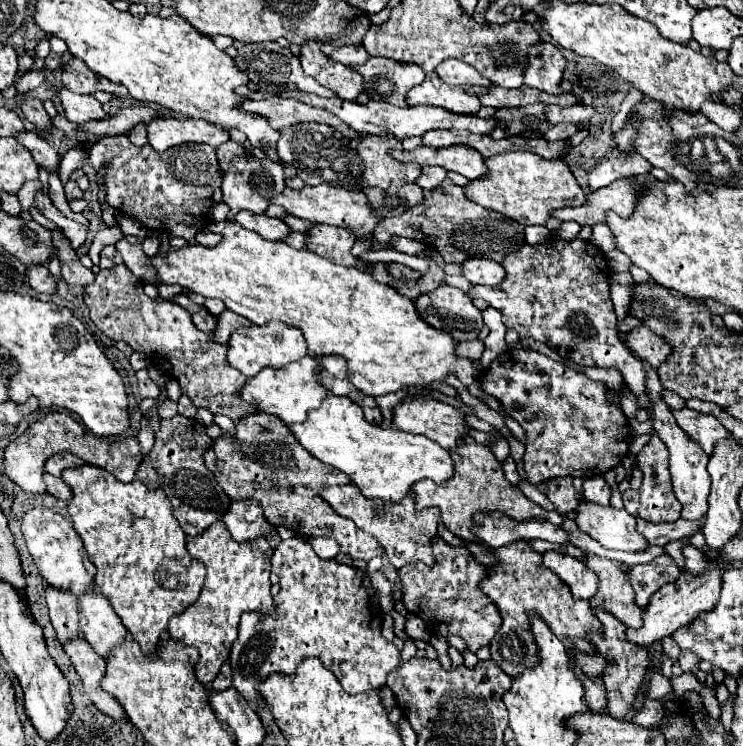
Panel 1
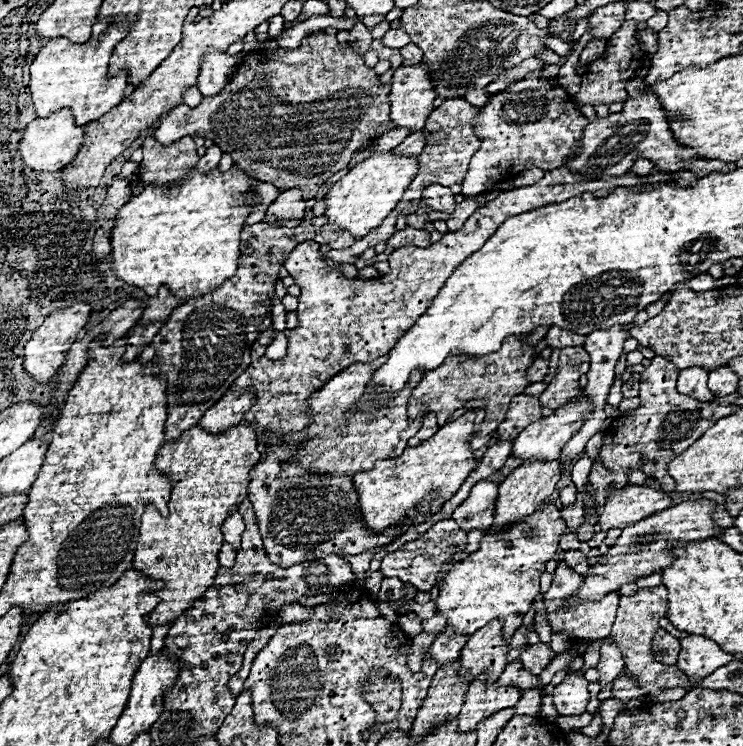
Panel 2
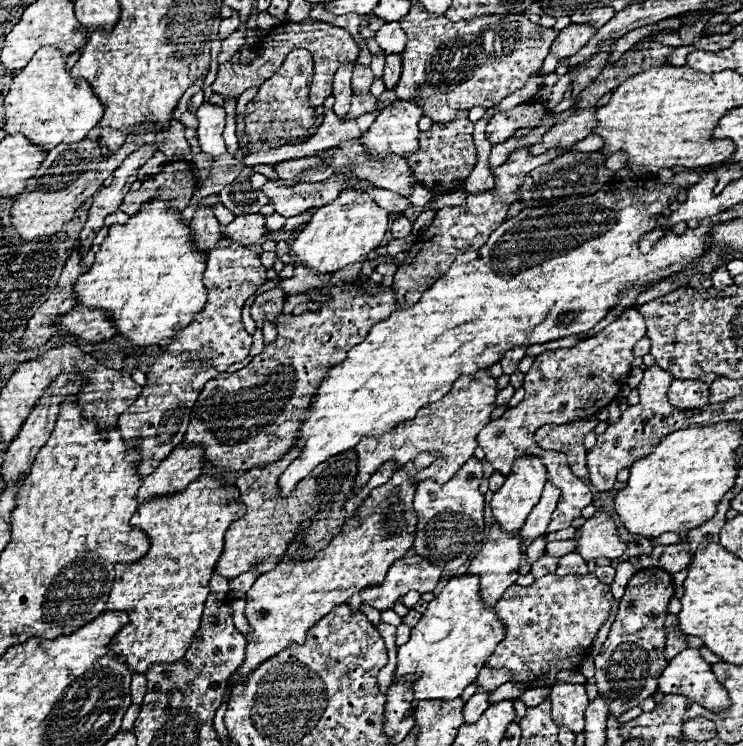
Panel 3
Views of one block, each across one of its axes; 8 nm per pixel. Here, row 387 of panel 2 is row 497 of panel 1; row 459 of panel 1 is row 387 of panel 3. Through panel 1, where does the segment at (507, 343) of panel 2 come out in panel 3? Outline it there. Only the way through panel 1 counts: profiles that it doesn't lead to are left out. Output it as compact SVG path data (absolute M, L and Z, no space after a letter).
M486 370L476 372L474 376L460 376L454 382L452 390L446 396L442 396L442 400L422 408L414 420L402 422L394 430L378 438L364 436L354 448L358 454L358 476L356 476L356 486L352 494L354 496L360 494L366 482L370 480L370 476L378 472L382 464L396 462L398 466L404 466L406 462L414 460L422 452L434 452L442 456L438 456L434 464L430 464L428 468L416 474L414 478L416 484L426 478L432 478L438 484L444 484L446 480L450 480L458 472L458 468L462 468L462 464L466 464L466 460L472 458L472 452L478 446L476 434L484 428L484 424L488 424L488 416L494 410L496 394L498 394L496 380Z

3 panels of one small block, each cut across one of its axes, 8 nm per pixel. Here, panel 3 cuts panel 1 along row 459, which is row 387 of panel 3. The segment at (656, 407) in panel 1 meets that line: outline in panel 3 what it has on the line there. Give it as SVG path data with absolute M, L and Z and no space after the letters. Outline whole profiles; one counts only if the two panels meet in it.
M672 380L668 390L668 400L674 408L682 410L704 408L710 400L710 390L700 380Z

